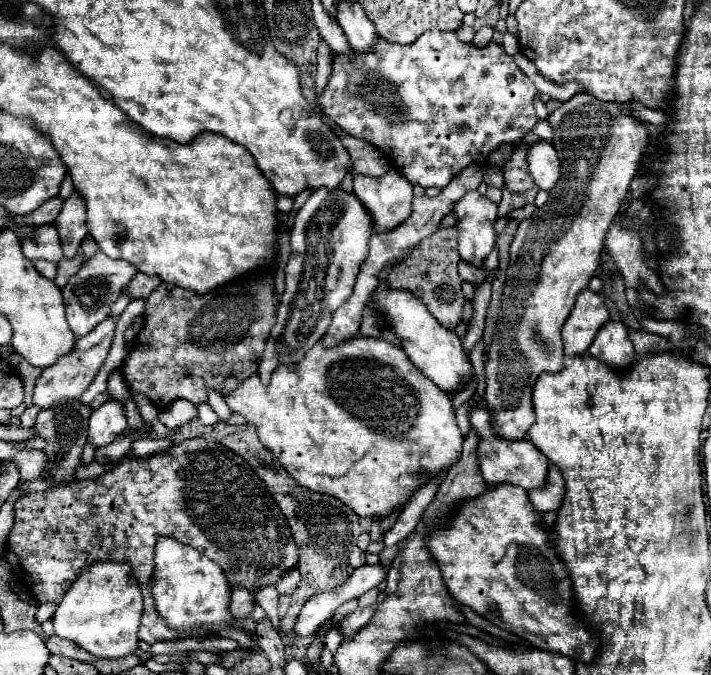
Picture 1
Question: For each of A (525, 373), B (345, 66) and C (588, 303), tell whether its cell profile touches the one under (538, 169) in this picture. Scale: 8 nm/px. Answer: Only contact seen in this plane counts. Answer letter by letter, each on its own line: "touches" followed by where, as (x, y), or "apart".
A: touches (560, 165)
B: touches (528, 166)
C: apart

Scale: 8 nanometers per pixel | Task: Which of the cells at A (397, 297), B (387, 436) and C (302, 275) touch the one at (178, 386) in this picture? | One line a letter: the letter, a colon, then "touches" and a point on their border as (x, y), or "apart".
A: apart
B: touches (236, 379)
C: touches (266, 342)

